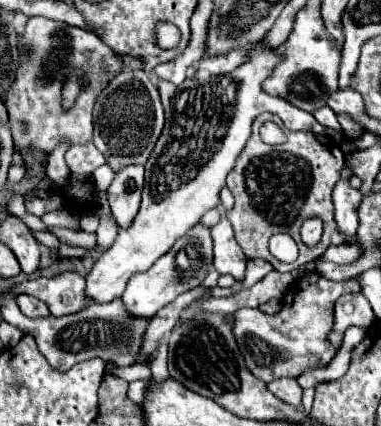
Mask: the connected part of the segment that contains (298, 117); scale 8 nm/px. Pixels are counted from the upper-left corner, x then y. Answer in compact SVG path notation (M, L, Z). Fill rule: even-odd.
M257 48L251 60L237 70L211 76L201 84L197 78L175 86L167 80L157 80L159 96L165 108L165 128L159 136L147 164L145 188L141 208L131 228L119 228L115 242L103 252L87 274L85 296L95 304L121 298L127 280L135 272L151 268L199 218L219 204L219 192L231 172L237 156L251 136L251 122L261 112L279 112L279 118L289 130L307 130L315 134L329 134L339 140L339 132L323 128L309 112L291 106L287 100L269 96L261 90L261 82L271 74L279 56L271 48Z

